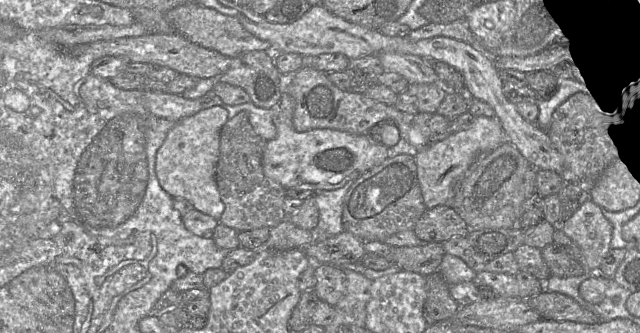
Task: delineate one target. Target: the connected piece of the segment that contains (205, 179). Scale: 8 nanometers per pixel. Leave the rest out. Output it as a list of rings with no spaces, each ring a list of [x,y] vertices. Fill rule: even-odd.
[[[214,106],[185,118],[172,127],[155,161],[155,172],[163,190],[173,199],[186,199],[195,210],[219,220],[224,204],[216,183],[216,167],[219,158],[220,131],[228,120],[223,107]]]

